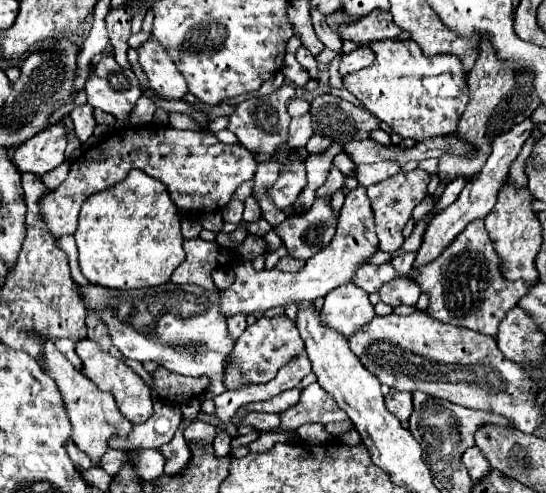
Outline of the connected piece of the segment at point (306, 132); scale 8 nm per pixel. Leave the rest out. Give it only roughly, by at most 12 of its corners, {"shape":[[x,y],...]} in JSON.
{"shape":[[310,116],[292,118],[290,148],[304,148],[312,134]]}

